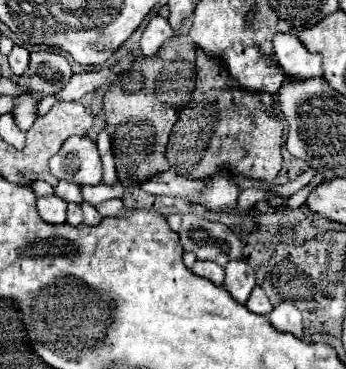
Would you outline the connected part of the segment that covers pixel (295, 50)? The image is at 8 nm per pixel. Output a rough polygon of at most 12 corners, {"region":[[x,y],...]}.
{"region":[[276,33],[274,55],[290,77],[322,75],[322,57],[296,35]]}

